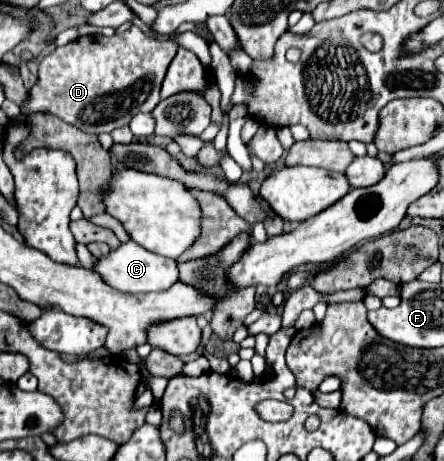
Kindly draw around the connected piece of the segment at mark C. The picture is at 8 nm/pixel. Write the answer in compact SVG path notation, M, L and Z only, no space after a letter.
M126 241L118 249L110 251L108 255L98 257L94 261L94 267L92 269L96 273L100 273L100 277L104 279L104 283L108 283L114 289L124 291L124 293L166 291L166 289L170 289L178 281L178 267L176 267L176 261L174 259L168 259L168 257L160 257L156 253L150 253L148 249L136 245L134 241Z

